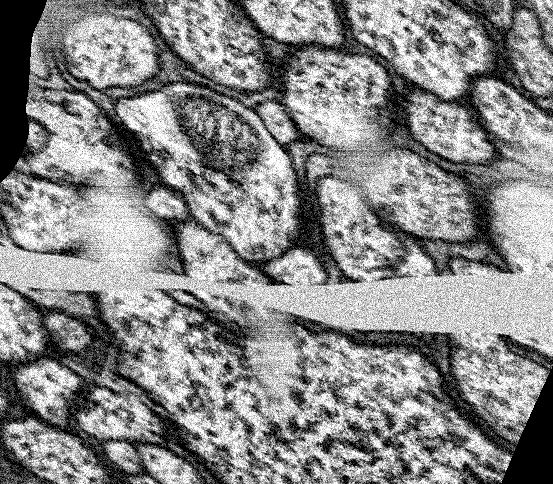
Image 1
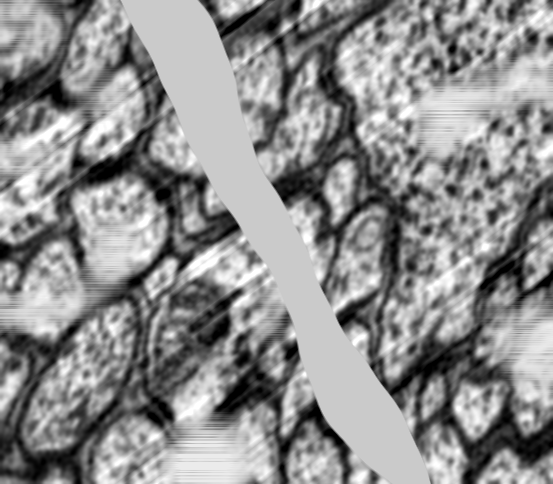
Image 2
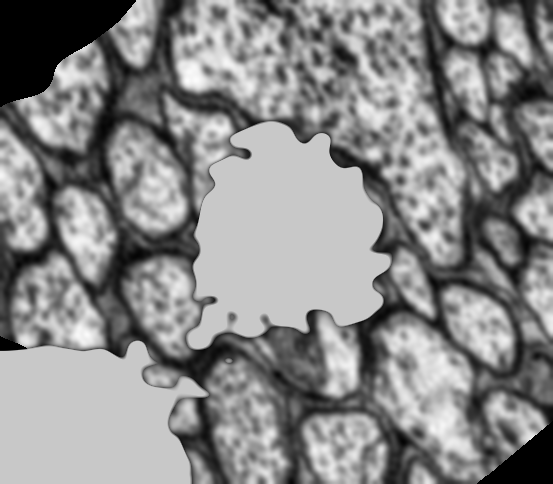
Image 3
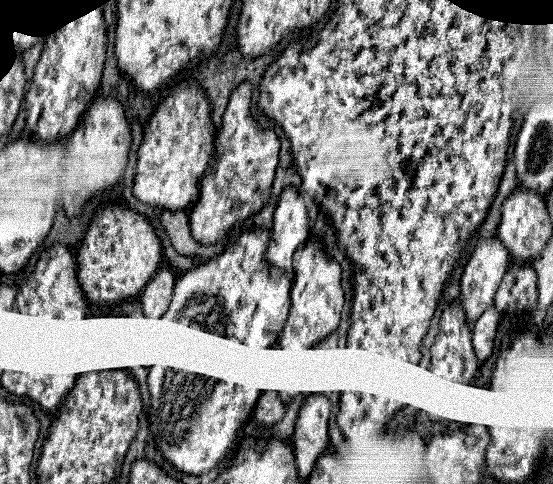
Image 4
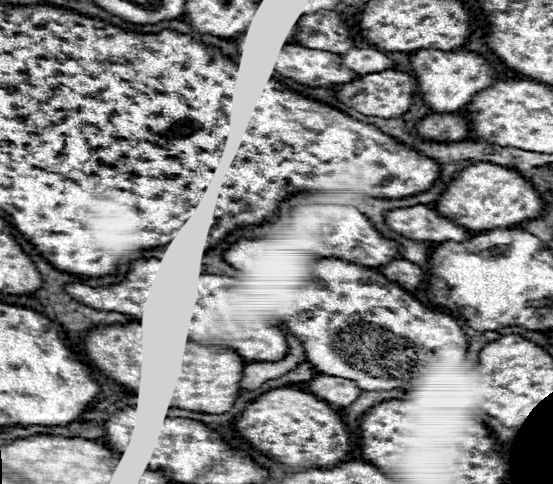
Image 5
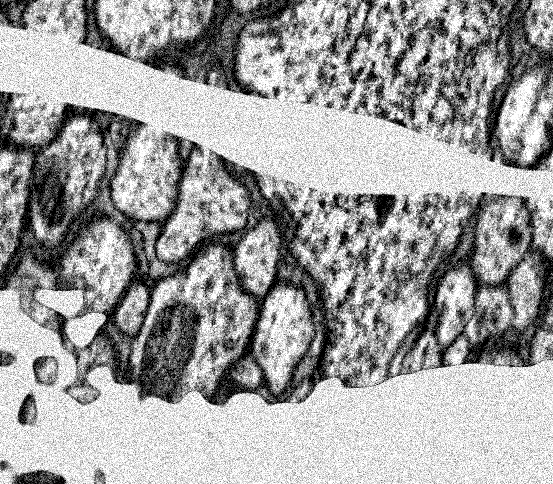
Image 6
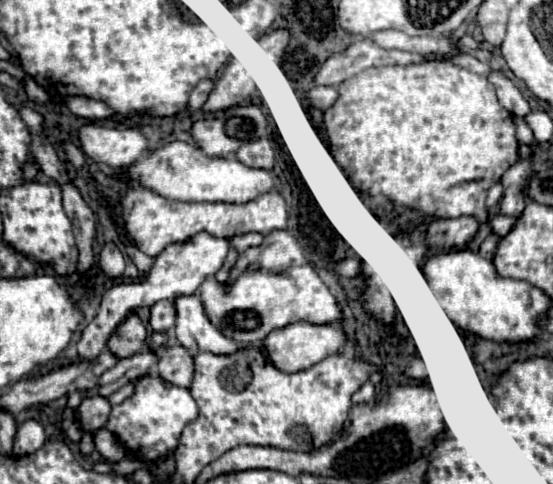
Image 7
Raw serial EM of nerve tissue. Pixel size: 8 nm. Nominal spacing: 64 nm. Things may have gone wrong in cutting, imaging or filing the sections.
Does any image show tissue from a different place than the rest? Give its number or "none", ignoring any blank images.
7

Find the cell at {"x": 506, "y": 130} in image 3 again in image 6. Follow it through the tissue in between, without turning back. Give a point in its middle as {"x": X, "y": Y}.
{"x": 455, "y": 358}

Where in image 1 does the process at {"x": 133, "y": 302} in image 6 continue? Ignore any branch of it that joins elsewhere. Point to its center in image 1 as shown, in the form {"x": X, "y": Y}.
{"x": 277, "y": 122}

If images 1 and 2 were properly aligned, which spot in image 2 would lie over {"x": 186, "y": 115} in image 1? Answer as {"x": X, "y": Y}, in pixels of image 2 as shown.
{"x": 179, "y": 362}

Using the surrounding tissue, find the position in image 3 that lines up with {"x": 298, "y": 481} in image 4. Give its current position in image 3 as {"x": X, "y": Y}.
{"x": 437, "y": 330}

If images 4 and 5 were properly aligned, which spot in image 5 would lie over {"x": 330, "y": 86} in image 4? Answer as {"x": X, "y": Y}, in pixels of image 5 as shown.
{"x": 75, "y": 206}

